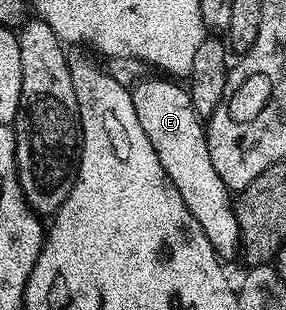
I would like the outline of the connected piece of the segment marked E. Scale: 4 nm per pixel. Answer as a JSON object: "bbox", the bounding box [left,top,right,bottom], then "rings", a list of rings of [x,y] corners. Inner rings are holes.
{"bbox":[130,77,242,259],"rings":[[[146,77],[133,85],[130,96],[132,105],[136,105],[136,117],[140,117],[140,129],[152,141],[164,173],[176,185],[188,213],[196,217],[204,237],[214,246],[219,259],[239,258],[242,238],[240,225],[236,225],[234,199],[229,187],[224,185],[220,173],[212,166],[212,157],[208,157],[208,141],[203,120],[196,113],[190,100],[189,90],[181,82],[171,81],[166,77],[152,79]],[[170,82],[170,83],[169,83]]]}

